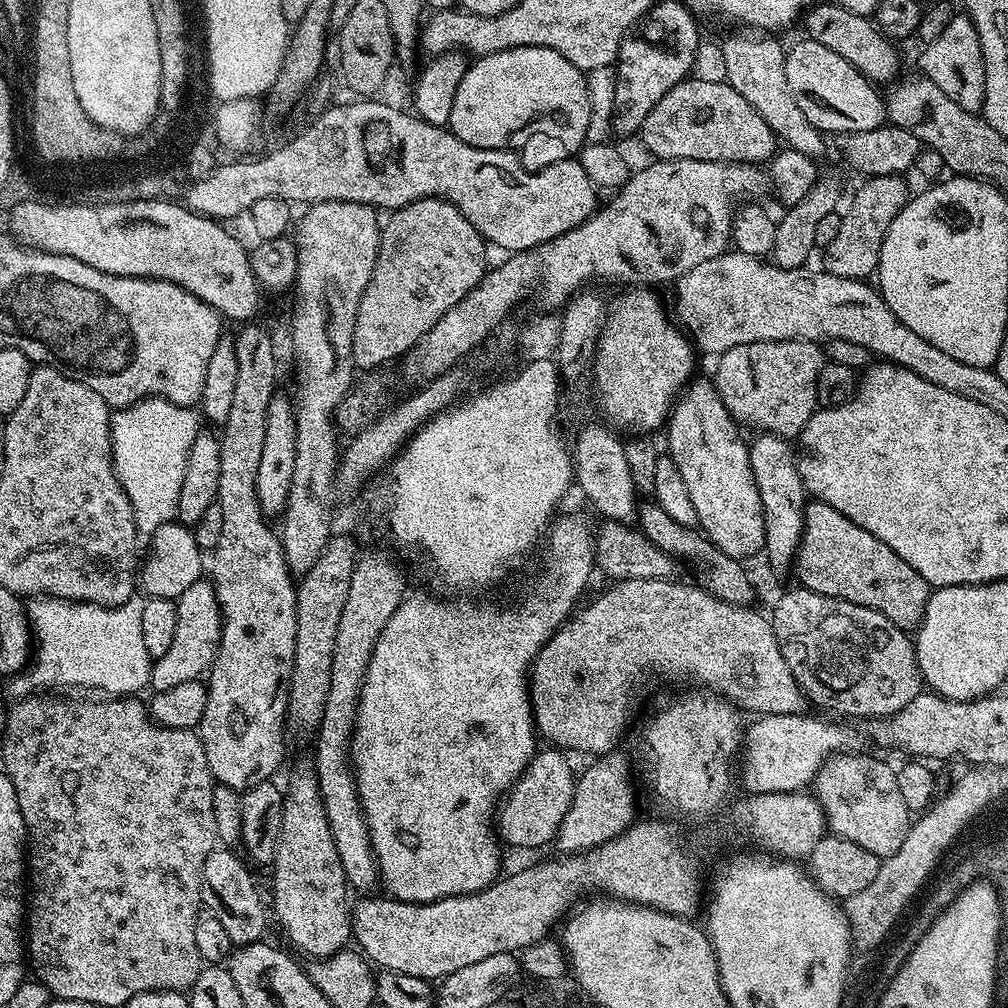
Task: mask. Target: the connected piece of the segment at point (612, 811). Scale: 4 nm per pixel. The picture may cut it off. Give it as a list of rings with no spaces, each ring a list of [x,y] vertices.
[[[613,750],[593,761],[584,773],[576,776],[570,810],[566,810],[566,818],[556,831],[554,848],[557,853],[571,854],[597,848],[621,836],[637,819],[636,788],[632,785],[632,768],[627,758],[620,750]]]

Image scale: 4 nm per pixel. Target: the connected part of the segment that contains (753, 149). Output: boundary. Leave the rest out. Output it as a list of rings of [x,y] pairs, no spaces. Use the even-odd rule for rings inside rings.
[[[689,78],[673,86],[664,97],[646,114],[638,133],[641,140],[656,160],[709,160],[723,164],[751,164],[760,166],[771,161],[774,155],[774,137],[770,126],[762,122],[762,114],[738,94],[723,79],[720,80],[695,80]]]

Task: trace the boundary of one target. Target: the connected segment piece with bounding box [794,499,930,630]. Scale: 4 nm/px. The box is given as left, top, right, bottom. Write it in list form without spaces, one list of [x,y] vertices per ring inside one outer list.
[[[817,499],[804,505],[804,533],[796,552],[795,572],[800,579],[797,581],[812,592],[878,610],[894,626],[905,630],[919,628],[928,605],[930,585],[910,562],[902,562],[870,530],[862,530],[850,518],[838,514],[834,506],[826,506],[826,502]]]

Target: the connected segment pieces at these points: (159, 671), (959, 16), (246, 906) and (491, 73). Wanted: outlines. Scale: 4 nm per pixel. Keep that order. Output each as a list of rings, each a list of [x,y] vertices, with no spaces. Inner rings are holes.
[[[201,578],[175,600],[177,625],[173,642],[166,654],[154,660],[150,688],[152,692],[170,690],[181,682],[200,680],[211,669],[220,645],[222,617],[220,603],[216,600],[216,589],[207,579]]]
[[[955,13],[938,38],[925,45],[922,50],[919,68],[921,75],[934,82],[962,109],[974,114],[981,113],[985,102],[985,60],[982,58],[977,28],[972,20],[965,13]]]
[[[220,846],[206,858],[201,872],[200,902],[207,911],[217,916],[218,922],[222,922],[233,945],[254,944],[265,939],[264,926],[270,918],[265,901],[264,904],[260,901],[260,892],[256,889],[251,870],[232,852],[235,851]]]
[[[526,46],[495,52],[469,63],[462,82],[458,82],[447,127],[475,148],[520,150],[535,136],[583,145],[584,124],[592,124],[587,75],[554,50]]]

